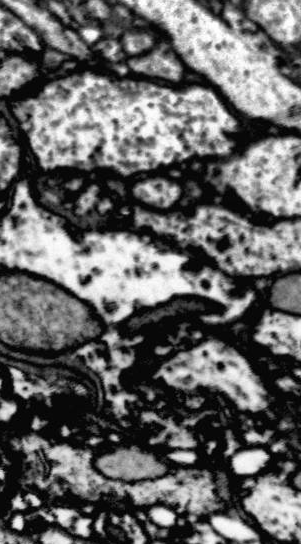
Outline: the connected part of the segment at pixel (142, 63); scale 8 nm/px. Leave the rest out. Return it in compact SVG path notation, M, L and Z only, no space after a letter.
M161 39L149 53L139 57L127 57L127 67L133 75L145 79L161 79L165 83L177 85L183 79L185 67L177 53L169 47L167 39Z

